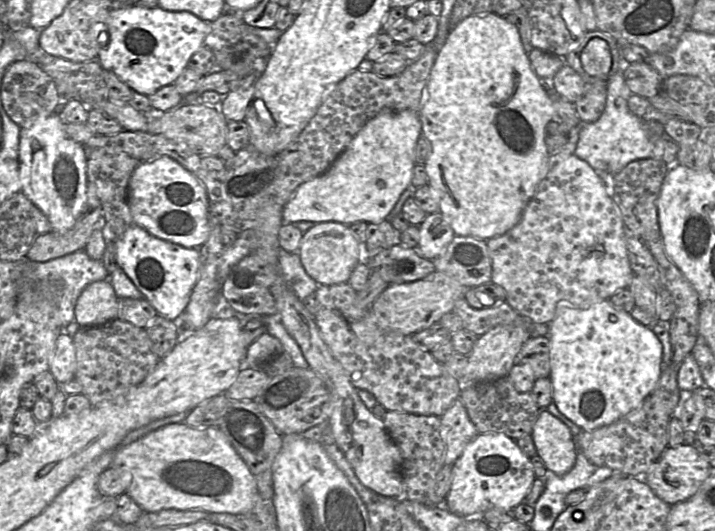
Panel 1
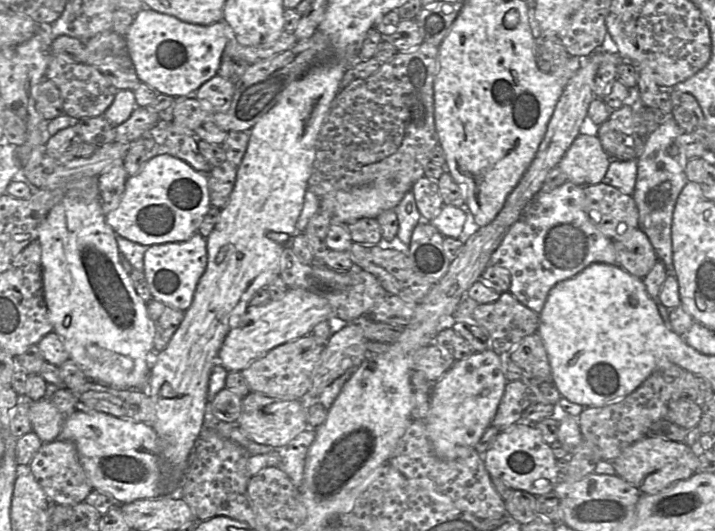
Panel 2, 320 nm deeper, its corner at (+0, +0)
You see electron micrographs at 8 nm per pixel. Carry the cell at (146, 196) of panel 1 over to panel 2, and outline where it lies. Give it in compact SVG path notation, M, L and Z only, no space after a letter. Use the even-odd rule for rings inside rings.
M164 153L150 158L137 174L128 176L119 206L106 214L106 222L119 235L145 246L186 241L199 232L211 206L208 174L197 171L182 159Z

